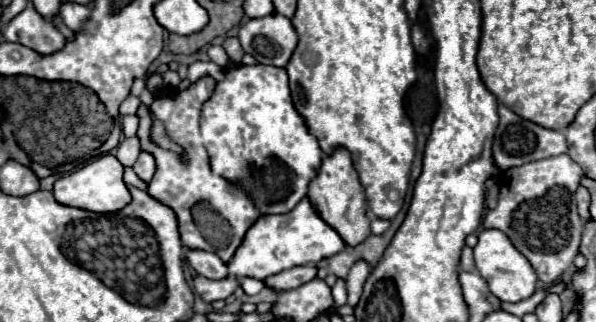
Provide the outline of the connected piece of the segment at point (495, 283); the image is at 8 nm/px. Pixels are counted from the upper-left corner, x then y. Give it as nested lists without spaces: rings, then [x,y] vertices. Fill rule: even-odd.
[[[482,230],[478,234],[478,244],[474,248],[474,262],[480,276],[486,280],[490,292],[502,302],[522,302],[536,292],[536,274],[530,262],[514,248],[508,236],[500,230]]]

